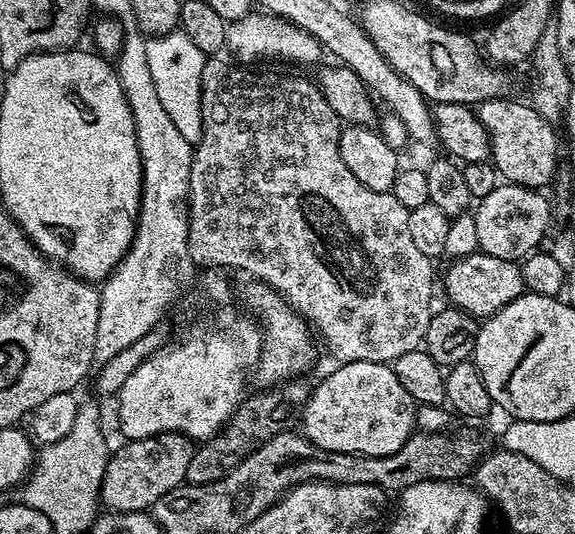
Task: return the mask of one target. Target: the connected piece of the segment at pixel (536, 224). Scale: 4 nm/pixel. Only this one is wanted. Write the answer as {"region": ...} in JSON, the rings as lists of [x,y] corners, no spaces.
{"region":[[[499,183],[489,195],[478,200],[473,219],[480,252],[510,261],[521,261],[528,253],[536,252],[551,225],[551,205],[543,195],[540,190],[523,185]]]}

